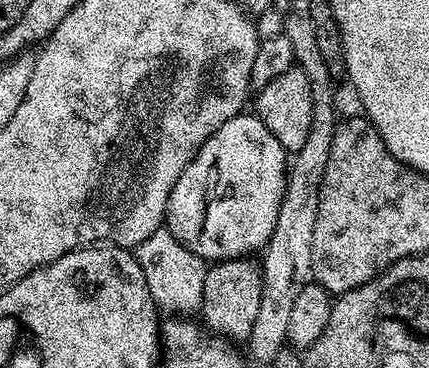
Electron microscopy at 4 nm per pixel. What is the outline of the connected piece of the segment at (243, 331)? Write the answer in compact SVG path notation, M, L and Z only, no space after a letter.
M251 257L225 259L208 266L201 308L206 330L228 341L245 341L253 333L253 321L261 306L262 280L260 264Z

